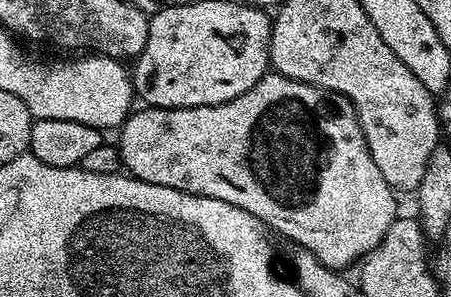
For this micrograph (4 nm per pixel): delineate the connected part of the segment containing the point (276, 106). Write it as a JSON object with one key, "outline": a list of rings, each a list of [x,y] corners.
{"outline":[[[271,70],[267,75],[257,81],[252,88],[245,90],[245,94],[237,94],[237,98],[233,98],[229,102],[221,102],[217,106],[193,106],[192,108],[152,108],[150,106],[143,106],[139,109],[132,111],[131,115],[127,117],[121,127],[118,129],[117,135],[117,147],[119,150],[119,158],[122,167],[126,169],[130,175],[134,176],[137,180],[144,180],[150,184],[156,184],[157,186],[165,186],[166,188],[172,188],[173,190],[181,190],[182,192],[188,192],[194,196],[208,196],[209,198],[217,198],[221,202],[229,202],[233,206],[237,206],[241,210],[245,210],[249,214],[253,214],[253,218],[257,218],[259,223],[271,228],[275,232],[280,232],[287,240],[292,240],[292,245],[309,250],[315,255],[319,261],[326,266],[326,268],[333,268],[336,270],[347,270],[347,267],[351,263],[362,261],[363,257],[368,256],[369,253],[375,249],[380,242],[385,238],[385,234],[389,230],[389,226],[393,226],[393,222],[397,218],[397,211],[395,212],[395,196],[397,197],[396,189],[389,186],[389,182],[385,182],[385,177],[381,174],[381,170],[377,170],[377,162],[373,162],[373,154],[369,150],[369,146],[365,142],[365,134],[361,130],[361,122],[357,118],[355,108],[346,100],[343,96],[338,96],[336,92],[328,92],[325,88],[319,88],[316,84],[306,84],[305,82],[297,82],[293,78],[285,78],[280,72]]]}

